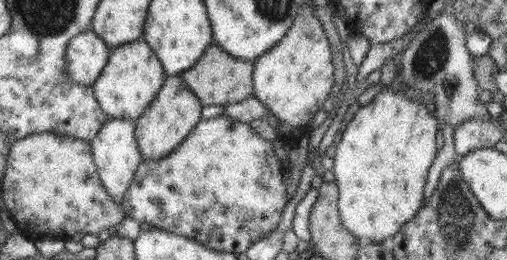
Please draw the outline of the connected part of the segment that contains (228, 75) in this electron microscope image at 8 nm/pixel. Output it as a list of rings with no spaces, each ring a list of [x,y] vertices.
[[[211,43],[202,53],[195,65],[186,69],[179,76],[186,87],[196,96],[201,105],[234,104],[253,96],[254,62],[237,59],[229,55],[221,46]]]

